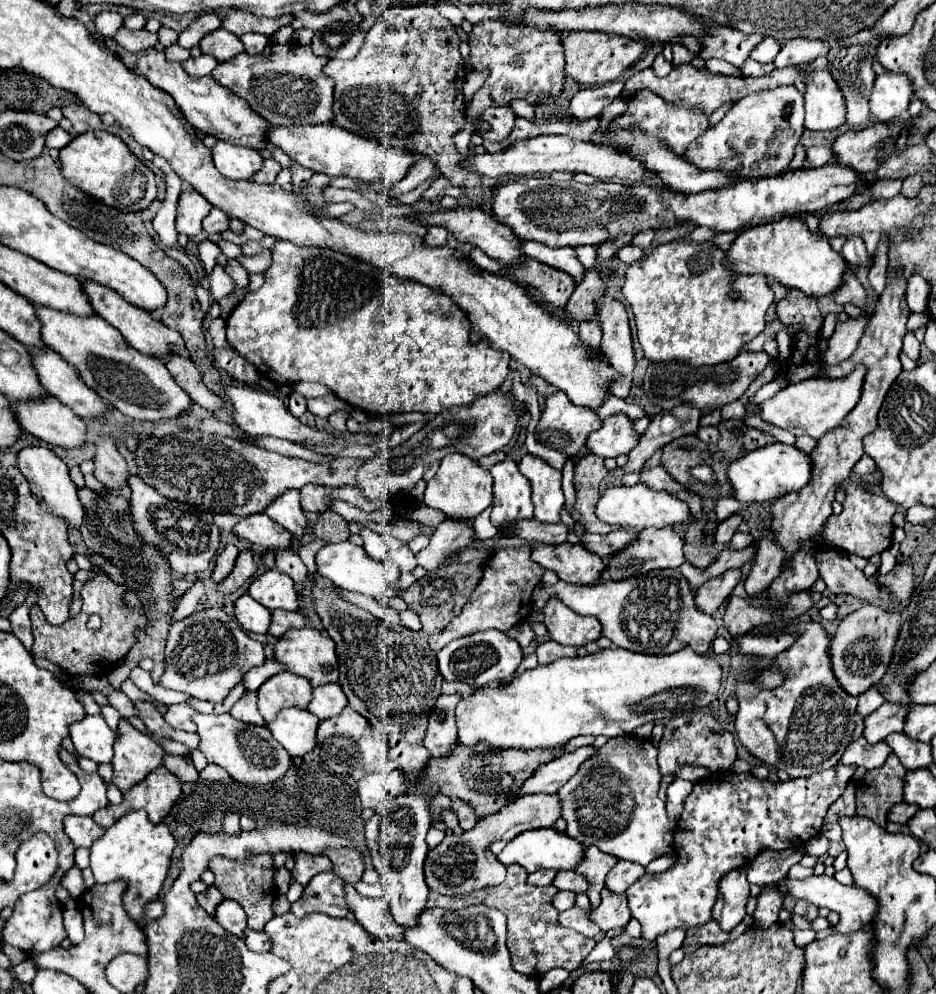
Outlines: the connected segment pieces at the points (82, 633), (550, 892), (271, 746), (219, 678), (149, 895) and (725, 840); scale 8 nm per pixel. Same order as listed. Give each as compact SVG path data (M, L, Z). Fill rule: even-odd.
M96 568L94 576L82 588L82 610L72 620L66 620L62 626L50 626L38 606L32 606L32 634L34 634L34 648L36 656L42 656L54 664L58 664L66 674L106 674L110 672L136 644L134 630L146 624L142 610L128 610L122 604L124 588L110 580L102 570ZM92 614L100 614L102 628L98 632L90 632L86 622Z
M512 864L508 866L508 874L502 886L476 890L464 896L442 896L442 894L430 892L428 906L430 908L442 906L446 910L458 910L470 904L486 904L490 908L502 908L504 916L508 918L508 950L512 956L512 968L516 972L526 974L526 976L542 976L552 968L576 970L596 946L594 938L586 938L558 924L558 912L552 906L552 898L558 892L556 886L546 886L546 888L532 886L528 884L526 878L528 878L528 872L520 868L518 864Z
M196 714L192 718L198 726L200 736L200 752L206 756L210 764L222 766L234 780L240 780L244 784L268 784L278 778L282 778L290 766L288 752L272 738L270 730L266 726L252 726L244 724L230 714Z
M202 610L170 626L160 686L198 700L222 702L242 676L264 662L262 644L250 638L234 618L222 610Z
M136 810L122 816L106 830L102 838L96 840L96 844L90 848L90 868L96 882L126 882L126 892L122 894L124 908L132 920L142 922L144 906L158 898L158 892L166 880L174 846L174 836L166 824L150 824L146 812Z
M838 764L826 772L812 774L808 778L796 778L786 782L770 782L758 780L752 774L736 774L728 772L714 772L706 780L696 782L694 790L684 798L684 812L674 830L674 854L676 864L666 872L658 874L644 874L636 884L626 892L628 906L632 916L642 926L642 938L654 942L660 934L670 930L682 928L698 928L712 920L712 908L718 898L718 882L722 876L734 868L746 868L754 856L762 850L786 850L786 848L800 848L814 836L820 834L824 816L828 806L844 792L846 784L852 780L856 766Z

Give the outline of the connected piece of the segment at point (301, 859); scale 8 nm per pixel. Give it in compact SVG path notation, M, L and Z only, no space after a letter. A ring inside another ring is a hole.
M296 854L294 856L296 866L294 866L294 878L306 886L308 880L320 872L332 870L332 862L324 856L310 856L310 854Z

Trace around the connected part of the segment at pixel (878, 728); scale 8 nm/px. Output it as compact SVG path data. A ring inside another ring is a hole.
M886 702L864 718L864 736L870 744L884 740L892 732L902 732L910 704Z

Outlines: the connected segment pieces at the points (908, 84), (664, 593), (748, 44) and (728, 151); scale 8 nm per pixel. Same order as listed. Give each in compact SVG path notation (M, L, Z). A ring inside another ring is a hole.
M886 70L876 76L870 94L870 112L878 122L890 122L908 110L914 98L914 84L910 76Z
M658 570L622 582L592 586L566 582L554 586L540 584L532 592L532 604L542 610L550 596L558 596L574 612L596 616L602 624L602 636L610 638L614 646L632 652L664 656L690 646L700 656L706 656L716 636L714 618L696 606L696 592L678 570Z
M708 26L706 34L700 38L702 38L702 48L700 48L698 56L702 60L720 58L720 60L734 64L736 68L742 68L742 64L748 60L750 52L752 52L752 48L764 40L764 36L760 36L760 34L746 36L728 26Z
M782 86L770 92L756 92L738 100L728 114L716 124L706 128L684 152L684 160L694 164L698 170L718 170L732 178L756 180L764 176L776 176L788 170L794 158L794 146L804 132L804 98L796 86Z

